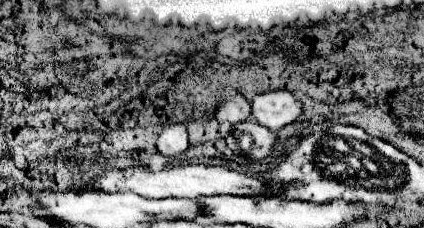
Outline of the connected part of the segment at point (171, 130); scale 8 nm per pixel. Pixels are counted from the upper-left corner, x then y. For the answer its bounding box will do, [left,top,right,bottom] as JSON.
[157,122,189,156]

